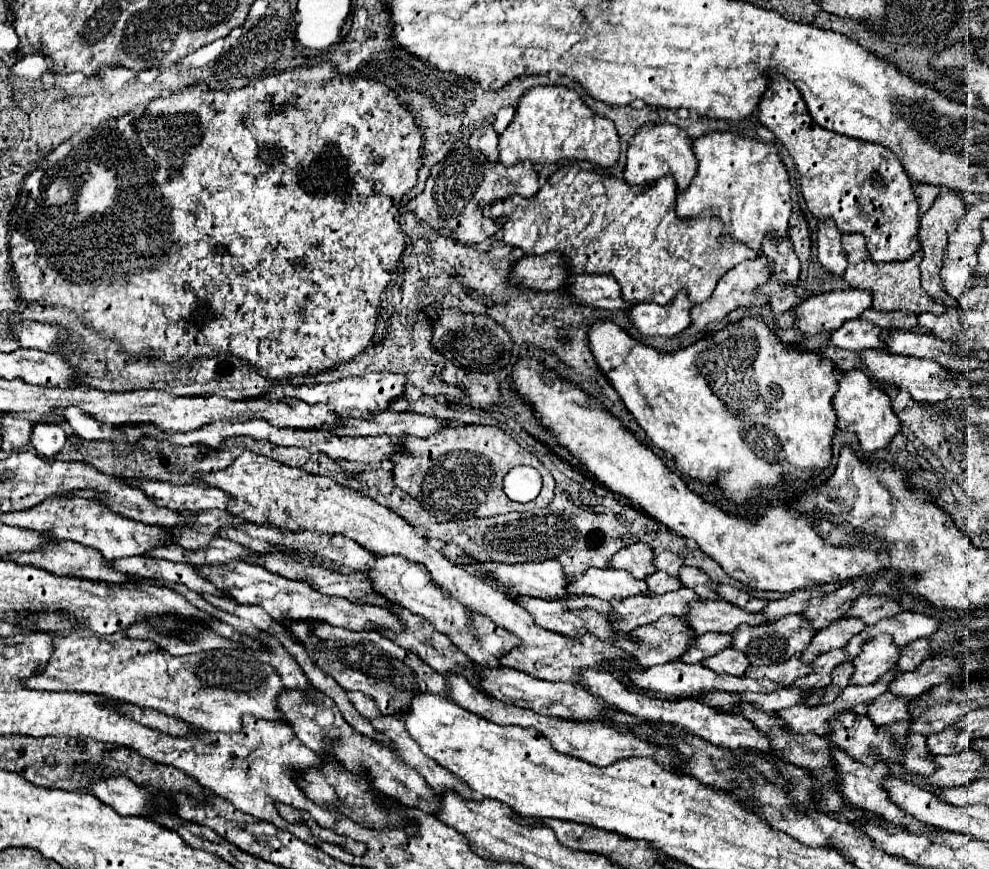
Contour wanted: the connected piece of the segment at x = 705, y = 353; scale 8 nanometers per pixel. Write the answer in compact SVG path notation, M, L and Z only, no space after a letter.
M747 317L739 323L727 325L725 329L713 333L713 337L709 335L705 339L699 339L697 343L693 343L693 345L681 349L681 351L675 351L675 353L659 353L653 347L647 347L647 345L631 339L627 335L627 331L623 331L621 327L613 325L609 321L597 321L589 331L589 347L591 347L599 367L607 375L609 383L621 395L625 407L635 417L635 421L641 425L641 429L647 433L651 443L655 447L659 447L661 451L673 455L675 467L683 475L697 479L705 487L715 487L717 495L723 497L723 499L729 499L735 507L757 499L759 491L769 487L769 481L783 481L785 475L791 473L793 469L811 469L811 475L821 475L831 463L831 457L833 457L831 441L833 441L833 435L835 435L835 429L837 429L837 417L835 417L835 411L831 407L831 401L833 401L833 395L837 393L837 387L839 387L835 367L829 359L825 359L817 353L801 351L801 349L795 349L795 347L783 347L781 341L777 341L773 331L769 327L765 327L759 317Z

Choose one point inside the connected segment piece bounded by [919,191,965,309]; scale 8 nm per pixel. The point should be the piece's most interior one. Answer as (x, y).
(941, 220)

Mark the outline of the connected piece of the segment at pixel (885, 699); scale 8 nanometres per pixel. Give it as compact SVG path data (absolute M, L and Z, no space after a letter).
M889 691L879 695L875 701L867 705L867 717L877 725L877 727L887 727L889 723L895 721L905 721L907 717L907 701L903 697L895 697Z

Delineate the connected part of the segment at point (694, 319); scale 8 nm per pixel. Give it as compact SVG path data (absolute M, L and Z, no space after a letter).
M761 255L761 257L753 259L753 261L739 263L739 265L733 267L731 271L727 271L727 273L721 277L721 281L717 283L717 289L713 291L711 299L707 299L707 301L701 303L701 305L695 305L695 307L691 309L691 325L689 325L685 331L681 331L679 335L675 335L675 339L687 339L687 337L693 337L693 335L701 337L701 335L707 333L707 329L709 329L711 323L723 321L731 311L735 311L735 309L739 309L739 307L747 307L747 305L749 305L749 307L755 307L755 305L757 305L757 299L753 297L753 289L759 287L759 285L763 285L763 283L767 283L767 281L769 281L769 273L771 273L771 271L769 271L769 263L767 263L767 257L765 257L765 255Z

